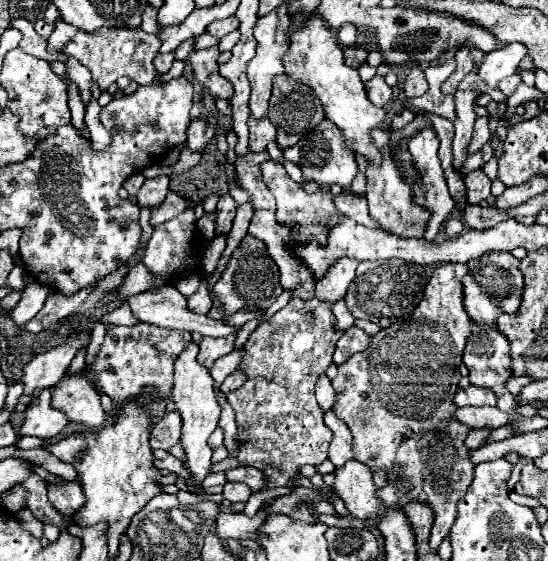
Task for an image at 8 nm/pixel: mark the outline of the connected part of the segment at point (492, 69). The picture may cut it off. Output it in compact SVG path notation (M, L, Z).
M512 42L502 50L494 50L488 54L488 58L478 66L478 76L482 76L482 82L490 88L498 88L502 78L512 76L518 70L518 62L526 54L526 46L520 42Z

